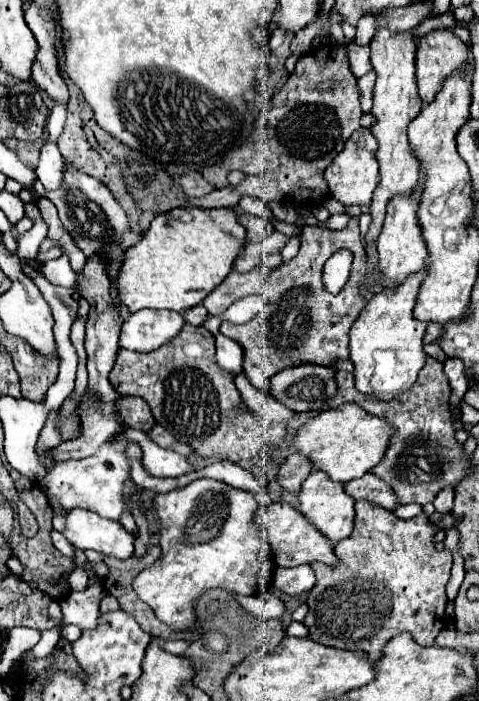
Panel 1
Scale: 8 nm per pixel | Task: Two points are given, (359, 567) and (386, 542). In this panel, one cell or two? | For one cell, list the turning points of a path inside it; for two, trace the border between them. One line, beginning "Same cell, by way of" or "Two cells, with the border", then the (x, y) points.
Same cell, by way of (377, 539)

